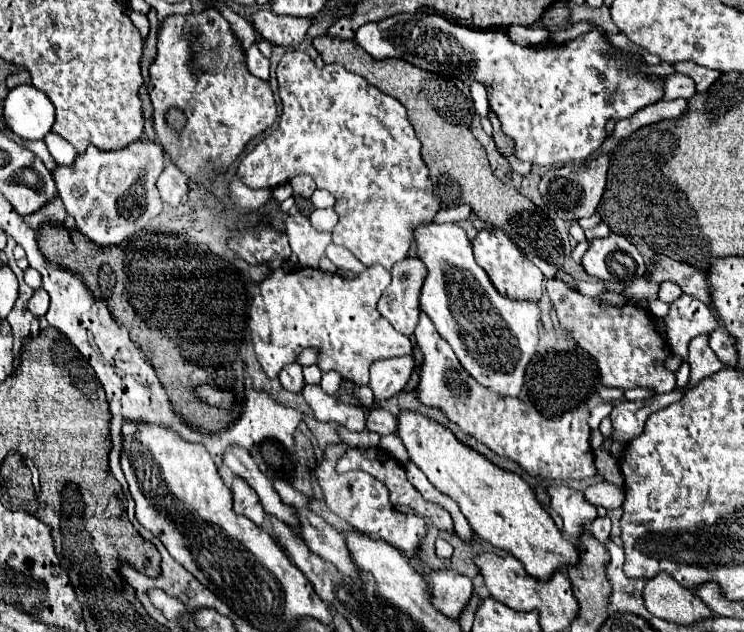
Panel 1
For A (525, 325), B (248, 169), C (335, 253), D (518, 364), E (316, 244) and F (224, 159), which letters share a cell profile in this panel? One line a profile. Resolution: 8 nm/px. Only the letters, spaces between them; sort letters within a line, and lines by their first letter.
A D
B
C
E
F

